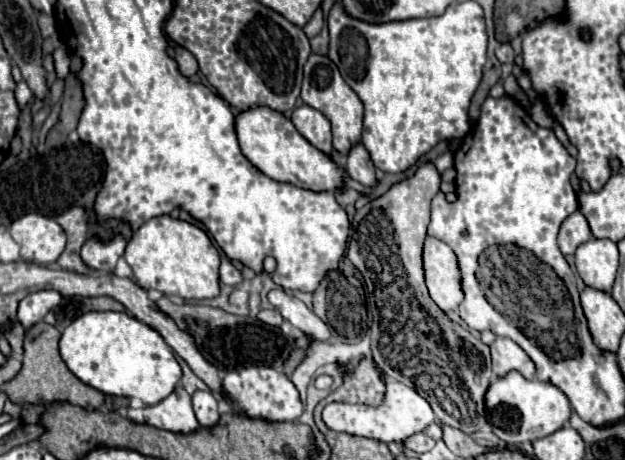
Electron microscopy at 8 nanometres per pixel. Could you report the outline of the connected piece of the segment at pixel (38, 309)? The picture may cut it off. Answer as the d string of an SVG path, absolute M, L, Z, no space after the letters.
M36 291L26 295L18 305L18 323L24 329L34 327L44 319L48 311L58 307L62 301L62 295L58 291Z

